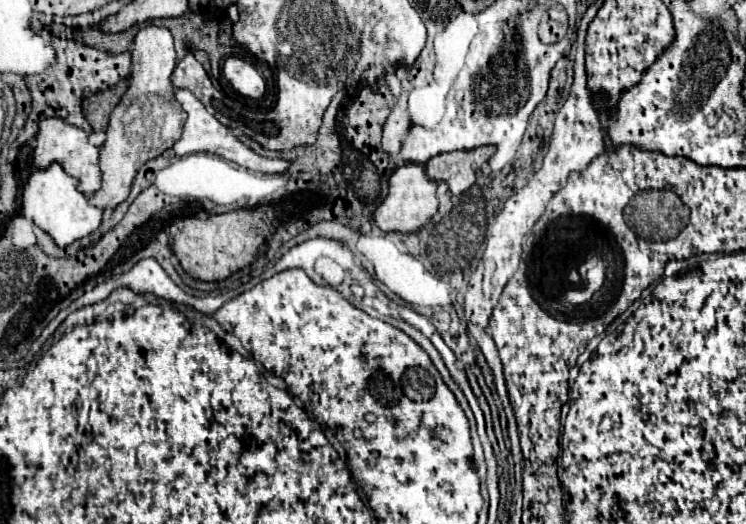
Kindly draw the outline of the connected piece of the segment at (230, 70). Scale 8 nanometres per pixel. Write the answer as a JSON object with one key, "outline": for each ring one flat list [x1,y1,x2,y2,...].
{"outline":[[228,57,224,61,222,73,224,73,226,81,244,97,260,99,266,91,266,85,264,85,264,79,260,77,260,73,248,61,244,61,240,57]]}

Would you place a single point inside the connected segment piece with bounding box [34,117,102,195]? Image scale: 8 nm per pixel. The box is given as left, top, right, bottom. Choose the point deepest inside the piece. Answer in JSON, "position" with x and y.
{"position":[59,141]}

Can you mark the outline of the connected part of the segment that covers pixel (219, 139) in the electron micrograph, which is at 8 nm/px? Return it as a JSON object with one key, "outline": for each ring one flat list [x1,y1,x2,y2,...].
{"outline":[[176,89,176,99,178,103,182,105,182,109,188,113,188,119,186,119,186,125,184,125,184,133,180,137,180,141,174,143,174,153,176,155,190,155,190,153,198,153,198,151,206,151,206,153,218,153,222,155,224,159,228,161,234,161,246,169,252,169,252,171,258,171,258,173,284,173,288,167,290,167,290,161,286,159,266,159,258,153,254,153,252,149,248,149,238,137,234,137,230,133,228,127,224,127,214,115,210,115,206,111,206,107,186,89]]}

